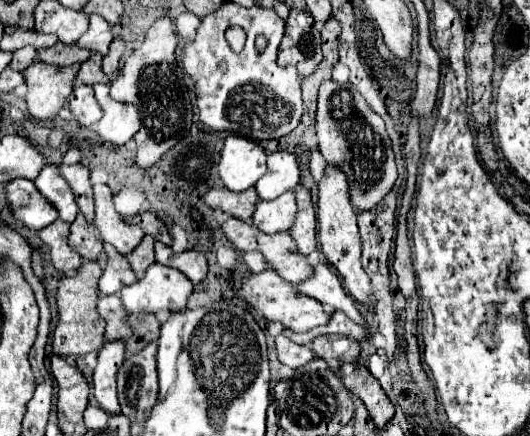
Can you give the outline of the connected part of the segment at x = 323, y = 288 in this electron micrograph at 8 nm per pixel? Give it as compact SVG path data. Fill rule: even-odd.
M315 265L315 275L311 279L307 279L305 283L297 285L297 291L303 293L303 295L309 295L313 299L317 299L325 307L331 307L333 311L343 311L357 325L367 327L363 315L357 309L355 299L351 299L351 295L347 295L341 279L333 273L331 267L327 267L327 265Z

